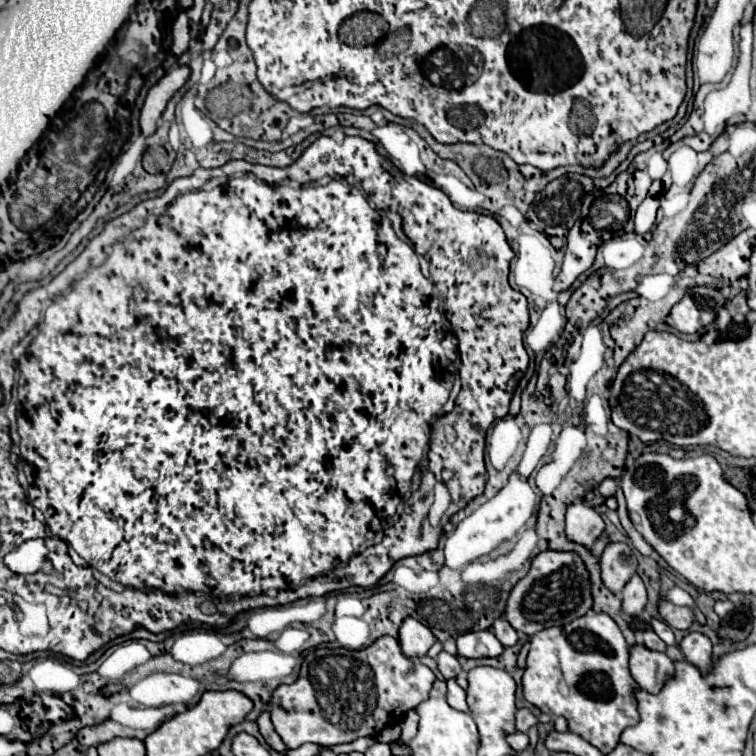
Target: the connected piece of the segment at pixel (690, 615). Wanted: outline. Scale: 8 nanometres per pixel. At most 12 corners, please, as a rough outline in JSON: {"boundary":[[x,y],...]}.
{"boundary":[[659,599],[657,611],[669,627],[687,631],[693,607],[677,607]]}

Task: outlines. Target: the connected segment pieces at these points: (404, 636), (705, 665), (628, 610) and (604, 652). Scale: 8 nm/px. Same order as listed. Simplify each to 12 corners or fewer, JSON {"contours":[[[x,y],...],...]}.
{"contours":[[[407,617],[399,629],[405,657],[423,657],[437,641],[429,627]],[[687,633],[679,643],[685,661],[701,675],[713,667],[711,641],[701,633]],[[639,575],[623,587],[623,613],[639,617],[647,591]],[[605,613],[529,637],[525,699],[605,755],[639,723]]]}

